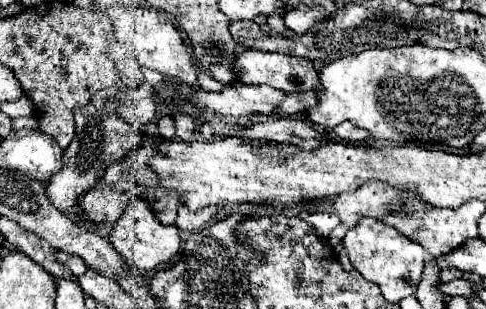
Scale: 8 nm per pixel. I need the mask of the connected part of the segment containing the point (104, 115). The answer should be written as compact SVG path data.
M109 97L105 99L103 109L97 109L91 101L75 109L75 137L65 149L61 173L57 173L57 177L53 177L47 187L47 197L51 197L53 205L57 205L57 209L61 209L63 213L81 215L77 197L87 193L103 177L105 169L111 163L125 159L133 149L139 147L139 131L129 121L123 121L123 117L117 113L117 105L119 101L115 97Z

